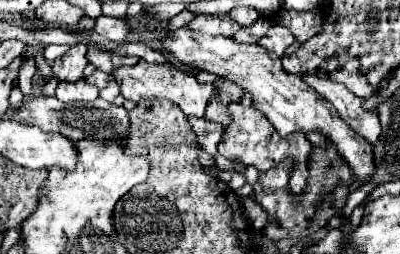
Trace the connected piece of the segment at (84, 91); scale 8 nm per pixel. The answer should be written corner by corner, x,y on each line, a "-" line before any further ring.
83,79
75,83
59,83
57,97
61,101
93,101
97,97
97,87
91,87

